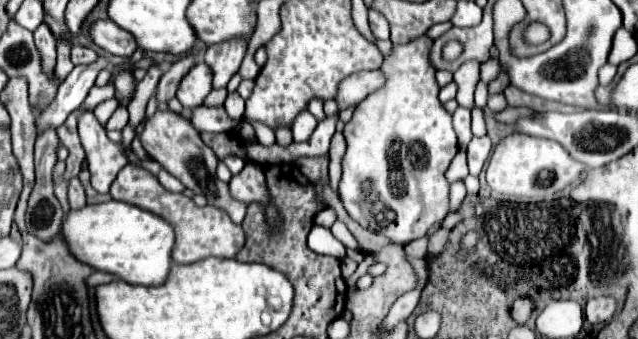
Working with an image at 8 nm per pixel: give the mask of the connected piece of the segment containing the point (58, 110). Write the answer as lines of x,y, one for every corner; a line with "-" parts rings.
99,57
91,65
79,65
79,67
75,67
67,75
67,79
59,85
57,95
51,101
51,105
37,119
37,133
41,129
49,127
49,125
59,127
75,109
79,109
79,105
85,101
89,89
93,87
95,77
105,67
109,67
109,61
105,57

